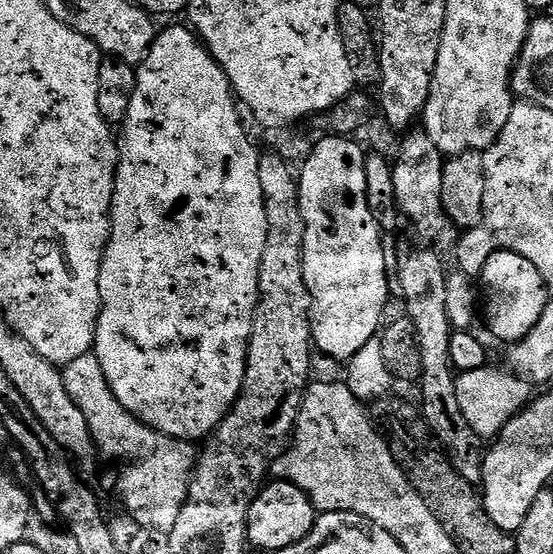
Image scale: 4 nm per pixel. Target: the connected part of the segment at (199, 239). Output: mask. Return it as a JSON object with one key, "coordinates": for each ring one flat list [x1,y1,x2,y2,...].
{"coordinates":[[191,27,188,28,168,28,159,33,156,41,152,44,150,54,136,68,136,89,134,98,130,102,128,117,125,118,122,125,122,131,119,133,119,154,120,161,117,162,116,188,113,191,112,211,112,233,108,235,108,249,104,252,104,261,100,267,100,277,98,286,100,287,100,317,96,323,96,342,94,345,94,355,98,362,102,362,102,374,106,374,106,382,110,390,114,390,114,398,130,410,140,421,147,424,149,428,157,428,162,434,172,436,175,440,186,440,189,442,200,442,212,435,225,418,228,411,234,406,234,402,240,397,242,382,246,374,246,362,248,361,248,343,252,333,252,320,256,317,256,301,260,298,260,267,262,266,262,250,266,250,266,210,262,202,262,182,258,182,258,162,261,153,256,152,252,145,252,140,248,137,248,132,244,129,244,124,240,121,241,109,238,107,237,97,232,91,232,83,228,80,228,75,220,69,220,61,215,60,212,53,208,50,208,45,200,39,199,35]]}

